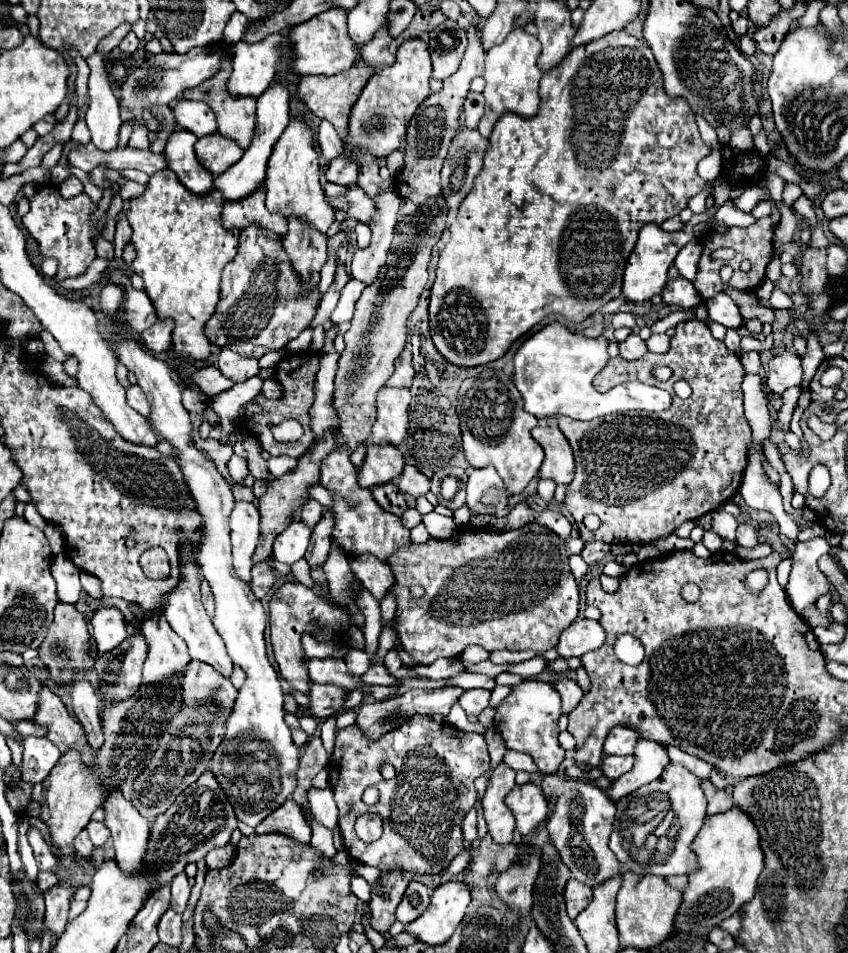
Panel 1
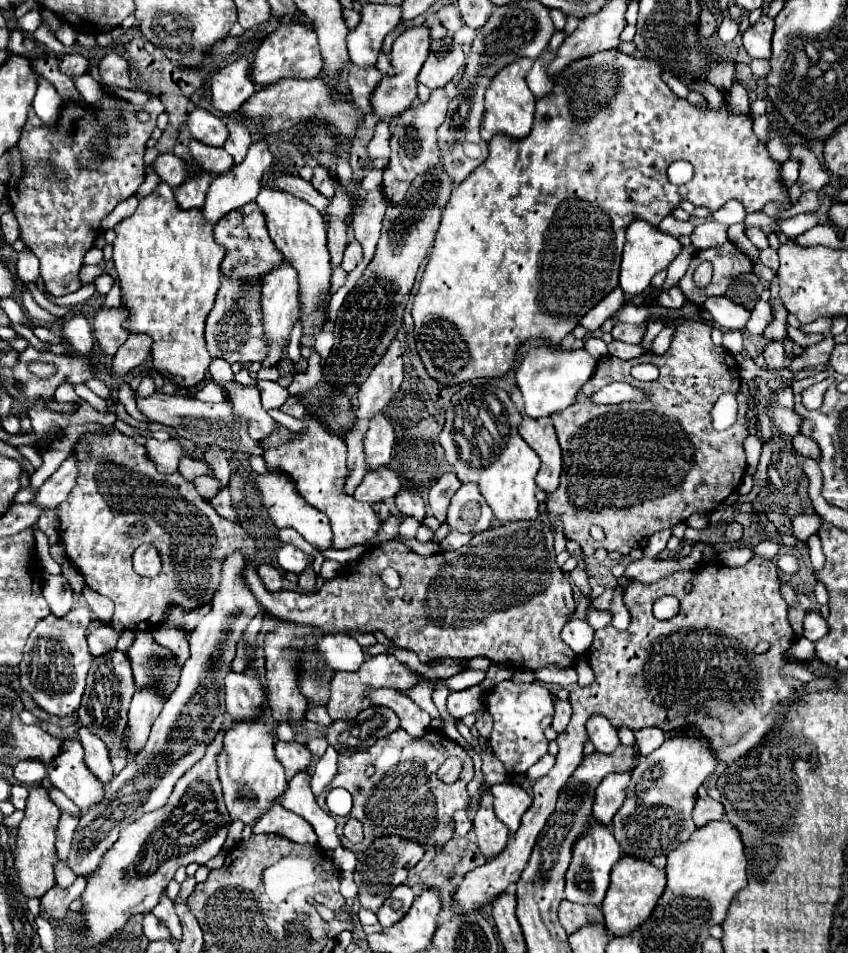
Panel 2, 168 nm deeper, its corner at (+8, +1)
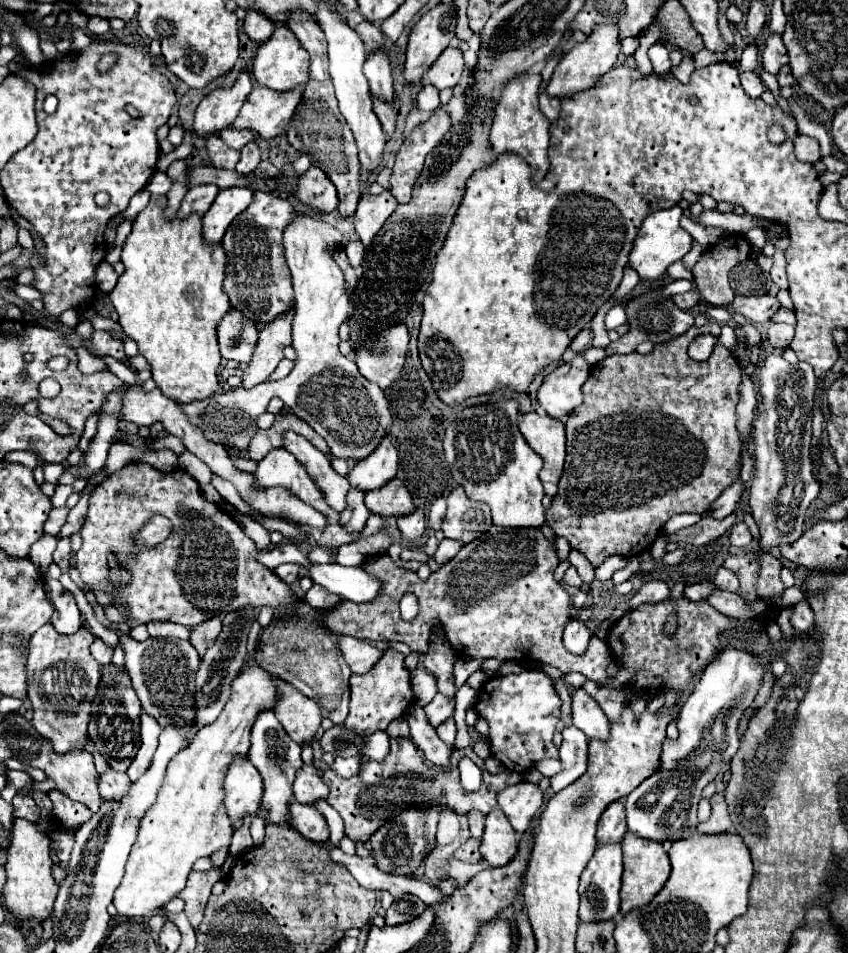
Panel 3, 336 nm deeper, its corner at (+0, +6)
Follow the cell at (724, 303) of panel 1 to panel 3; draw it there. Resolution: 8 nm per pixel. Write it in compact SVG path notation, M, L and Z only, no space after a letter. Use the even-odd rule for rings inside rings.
M763 295L763 297L735 297L731 303L731 309L745 317L749 323L759 325L767 323L771 315L779 309L779 301L775 297Z

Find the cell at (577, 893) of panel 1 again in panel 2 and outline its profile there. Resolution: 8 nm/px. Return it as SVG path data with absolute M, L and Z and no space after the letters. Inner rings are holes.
M563 900L559 906L559 920L567 934L577 932L577 928L585 928L589 924L603 924L603 912L597 906L581 906L569 900Z

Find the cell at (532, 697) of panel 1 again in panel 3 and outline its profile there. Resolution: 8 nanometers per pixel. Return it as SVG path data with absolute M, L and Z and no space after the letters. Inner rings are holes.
M521 671L517 675L495 675L481 689L477 699L479 717L489 723L491 753L505 769L509 763L517 771L533 767L545 757L557 757L559 749L553 745L553 733L559 723L561 699L553 689L553 681L541 671Z

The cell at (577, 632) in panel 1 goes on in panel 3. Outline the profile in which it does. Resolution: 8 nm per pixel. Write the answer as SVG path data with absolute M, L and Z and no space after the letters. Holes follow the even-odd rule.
M571 619L569 625L565 627L563 633L563 643L571 653L583 653L587 649L587 643L591 639L591 631L589 627L579 621L579 619Z

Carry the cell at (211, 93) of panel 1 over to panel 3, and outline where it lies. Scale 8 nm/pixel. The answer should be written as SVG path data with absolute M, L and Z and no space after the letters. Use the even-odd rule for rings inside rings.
M251 141L241 149L241 159L239 159L235 171L237 173L253 173L257 169L259 161L261 161L261 151L259 151L257 143Z

